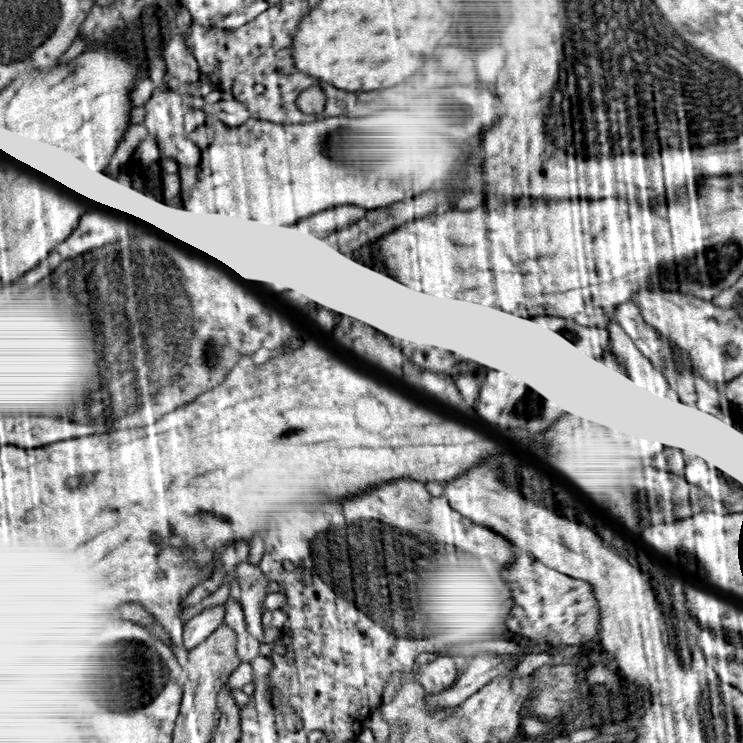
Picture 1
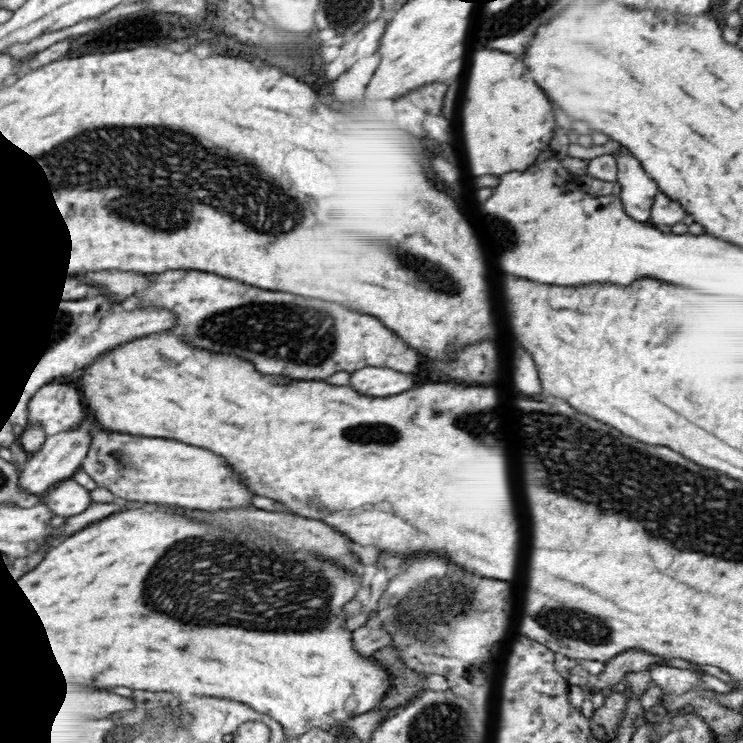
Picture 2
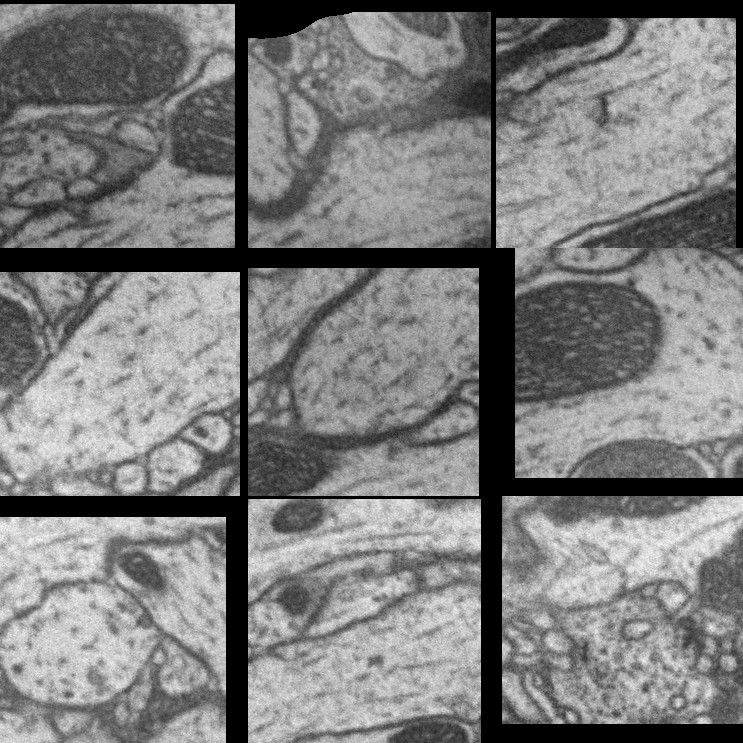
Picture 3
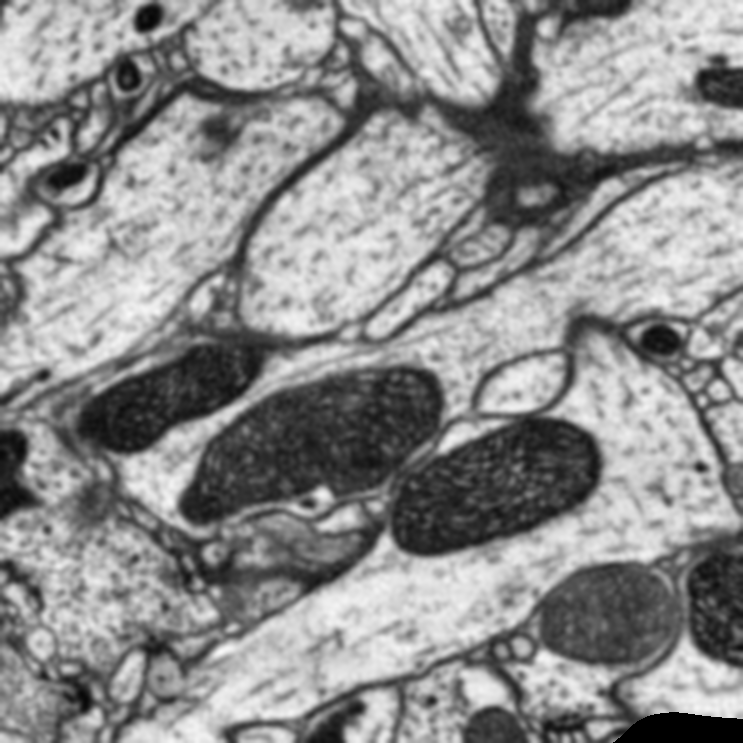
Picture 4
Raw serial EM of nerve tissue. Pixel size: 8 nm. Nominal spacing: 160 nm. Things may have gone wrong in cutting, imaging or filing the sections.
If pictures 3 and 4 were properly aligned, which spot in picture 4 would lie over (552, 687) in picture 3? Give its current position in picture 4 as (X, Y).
(44, 640)

